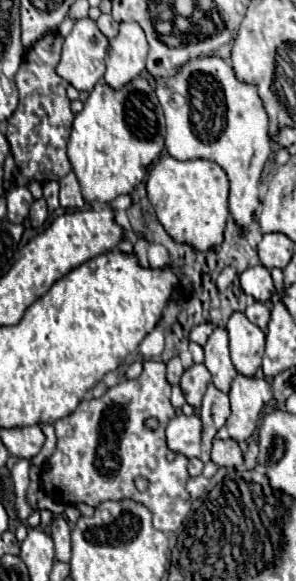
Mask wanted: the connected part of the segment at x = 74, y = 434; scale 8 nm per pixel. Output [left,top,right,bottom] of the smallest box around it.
[41,361,191,533]

